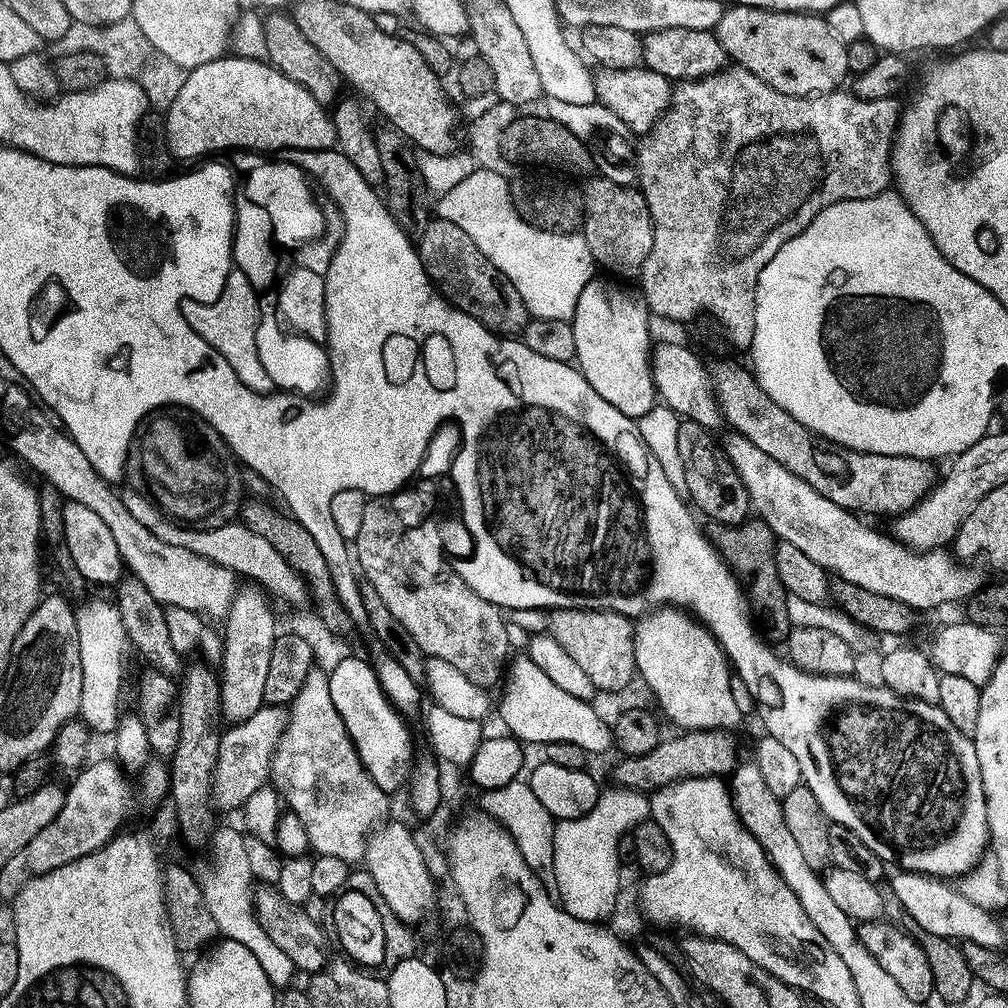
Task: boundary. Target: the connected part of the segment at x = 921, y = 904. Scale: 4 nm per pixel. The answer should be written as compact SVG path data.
M903 870L897 873L892 880L892 890L901 904L899 907L915 918L924 930L951 940L958 938L960 942L972 942L986 947L1001 949L1005 945L1004 930L996 920L998 918L970 902L959 889L924 873Z

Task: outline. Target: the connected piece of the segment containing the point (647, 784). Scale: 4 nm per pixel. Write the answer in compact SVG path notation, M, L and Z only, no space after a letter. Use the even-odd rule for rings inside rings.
M691 729L676 735L680 736L661 739L648 754L619 759L612 770L613 783L646 794L678 780L704 776L720 778L735 771L734 742L725 729Z

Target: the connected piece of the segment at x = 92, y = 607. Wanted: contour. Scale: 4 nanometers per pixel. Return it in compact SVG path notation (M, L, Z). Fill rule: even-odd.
M90 600L73 611L73 635L79 650L81 694L79 717L93 733L111 735L120 717L118 680L122 651L129 647L121 616L115 603Z

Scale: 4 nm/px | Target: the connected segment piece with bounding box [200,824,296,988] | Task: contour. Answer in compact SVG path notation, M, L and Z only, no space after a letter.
M217 825L209 839L208 851L210 860L204 874L200 876L203 897L206 906L213 915L217 931L225 938L242 942L244 946L258 960L262 970L266 971L267 980L273 987L287 987L296 976L296 971L290 958L273 941L267 937L266 932L256 920L254 907L254 883L252 884L252 862L250 855L262 864L262 872L270 878L276 878L280 872L281 859L275 849L256 837L244 835L237 827Z

